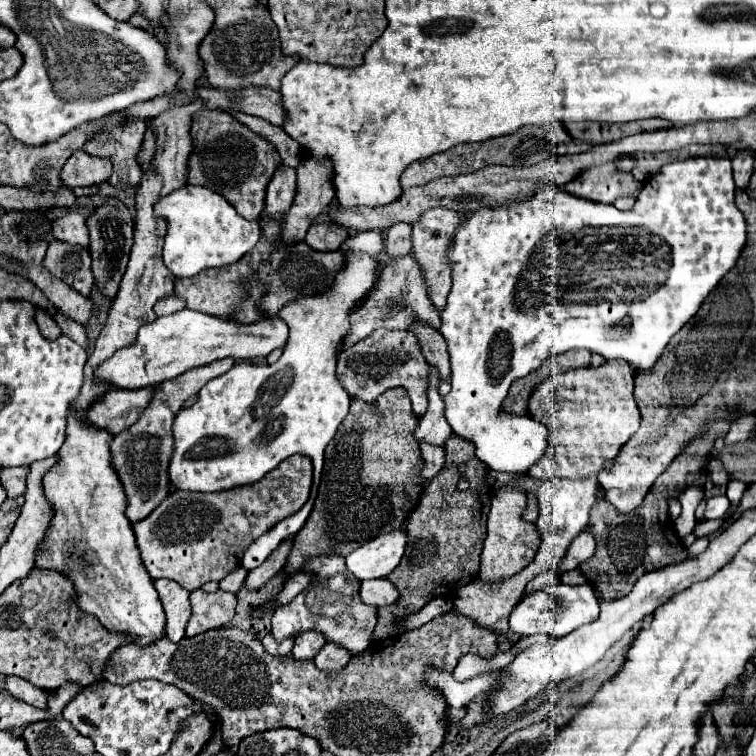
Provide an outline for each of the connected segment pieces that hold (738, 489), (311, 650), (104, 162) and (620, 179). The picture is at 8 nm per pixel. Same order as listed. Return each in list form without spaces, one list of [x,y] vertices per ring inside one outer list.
[[[731,479],[729,481],[729,487],[727,487],[727,497],[731,499],[731,504],[735,507],[735,512],[737,511],[739,501],[741,501],[741,495],[745,491],[745,483],[737,481],[737,479]]]
[[[305,633],[305,635],[299,635],[297,639],[295,639],[295,647],[293,647],[293,651],[291,651],[291,655],[295,657],[295,659],[313,659],[317,653],[319,653],[319,649],[325,645],[325,639],[321,639],[321,635],[317,635],[317,633]]]
[[[75,151],[63,165],[61,179],[67,187],[89,187],[103,183],[111,177],[113,163],[109,157],[93,157],[85,151]]]
[[[615,161],[605,165],[589,167],[581,171],[571,183],[563,187],[571,195],[585,197],[599,203],[613,203],[619,197],[639,197],[641,183],[633,177],[633,173],[625,173],[617,169]]]

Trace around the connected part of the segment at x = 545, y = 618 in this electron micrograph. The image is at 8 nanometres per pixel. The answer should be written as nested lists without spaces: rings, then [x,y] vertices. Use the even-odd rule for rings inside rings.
[[[557,585],[545,591],[539,591],[537,595],[523,597],[521,605],[515,607],[513,615],[509,617],[509,631],[511,631],[511,637],[529,637],[529,635],[563,637],[575,627],[597,619],[597,615],[599,615],[599,603],[593,595],[591,585],[579,585],[579,587]]]

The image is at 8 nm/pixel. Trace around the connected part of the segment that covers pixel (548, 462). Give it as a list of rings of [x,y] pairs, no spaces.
[[[607,361],[595,369],[585,367],[569,373],[559,373],[549,377],[537,391],[533,391],[529,399],[529,415],[547,425],[551,431],[549,447],[543,459],[531,467],[529,475],[535,479],[553,479],[553,477],[567,477],[567,479],[583,479],[597,475],[611,459],[617,457],[619,449],[629,441],[629,437],[639,429],[639,409],[633,399],[633,369],[627,363]]]

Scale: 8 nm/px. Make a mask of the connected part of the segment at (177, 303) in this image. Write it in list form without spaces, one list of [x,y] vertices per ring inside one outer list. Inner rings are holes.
[[[169,295],[169,297],[161,299],[161,303],[155,303],[155,315],[157,315],[157,317],[165,317],[165,315],[171,315],[171,313],[181,311],[181,309],[185,309],[185,305],[183,305],[183,301],[181,301],[179,297],[175,297],[175,295]]]

